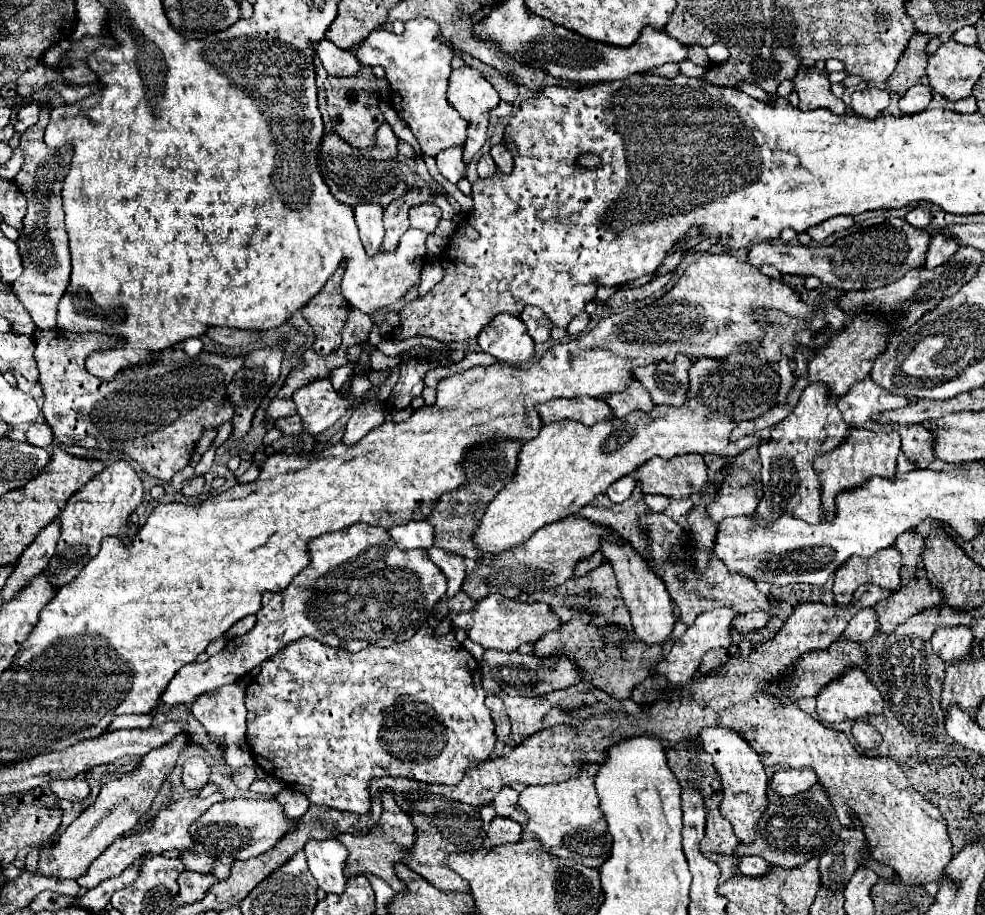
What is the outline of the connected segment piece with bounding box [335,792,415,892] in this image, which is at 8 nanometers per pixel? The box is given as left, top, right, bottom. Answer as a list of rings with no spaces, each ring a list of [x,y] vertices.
[[[381,792],[381,818],[377,822],[377,828],[373,828],[373,832],[369,832],[369,836],[353,836],[353,834],[341,834],[335,836],[349,852],[349,860],[345,864],[345,876],[355,876],[355,874],[363,874],[363,872],[371,872],[375,876],[379,876],[381,880],[385,880],[395,892],[403,890],[403,882],[397,880],[395,872],[393,872],[393,864],[401,862],[403,852],[413,846],[415,842],[415,828],[411,824],[411,818],[399,808],[399,804],[395,802],[395,798],[387,792]]]

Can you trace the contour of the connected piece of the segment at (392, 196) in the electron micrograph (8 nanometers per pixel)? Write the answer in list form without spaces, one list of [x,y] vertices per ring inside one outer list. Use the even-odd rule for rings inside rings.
[[[387,122],[379,128],[377,144],[369,152],[351,148],[335,134],[325,134],[321,142],[321,174],[333,196],[349,206],[357,206],[361,202],[387,206],[389,202],[401,198],[415,184],[415,172],[397,162],[397,136]]]

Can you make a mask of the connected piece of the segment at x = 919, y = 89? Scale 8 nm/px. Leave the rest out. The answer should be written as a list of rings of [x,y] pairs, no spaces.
[[[915,84],[915,86],[909,88],[909,90],[905,92],[905,96],[899,100],[899,108],[901,108],[905,114],[915,114],[915,112],[925,110],[931,100],[933,100],[931,88],[925,86],[925,84]]]

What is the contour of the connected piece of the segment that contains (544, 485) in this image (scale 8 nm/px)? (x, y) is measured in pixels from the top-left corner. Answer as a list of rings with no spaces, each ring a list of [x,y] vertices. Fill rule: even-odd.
[[[739,346],[739,350],[721,360],[693,360],[693,364],[689,366],[687,402],[683,406],[655,406],[653,412],[631,412],[625,418],[609,418],[595,426],[577,424],[575,420],[559,420],[557,424],[541,426],[539,436],[523,444],[513,482],[507,484],[505,490],[501,490],[487,506],[487,514],[483,516],[481,526],[475,534],[475,544],[483,554],[499,554],[505,548],[513,548],[527,540],[541,526],[577,514],[585,504],[589,504],[589,500],[593,500],[597,494],[603,494],[615,480],[627,474],[635,474],[635,470],[653,456],[661,456],[667,460],[677,454],[697,452],[701,456],[719,454],[725,458],[735,458],[743,450],[763,444],[765,440],[759,436],[745,436],[737,442],[731,442],[729,434],[741,420],[757,418],[773,408],[777,404],[779,386],[781,378],[775,364],[761,362],[755,350],[743,352]]]

